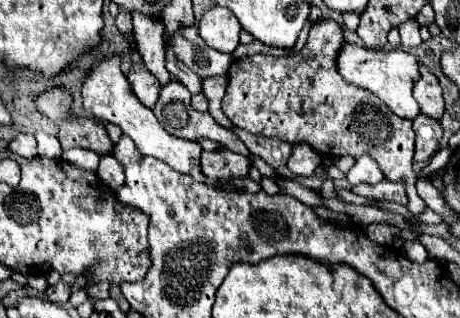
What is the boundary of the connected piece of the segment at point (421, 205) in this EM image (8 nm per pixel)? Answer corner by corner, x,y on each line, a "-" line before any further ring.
325,20
311,28
307,44
291,56
255,54
233,60
227,72
229,84
223,98
223,112
237,128
293,144
307,142
327,156
361,156
369,152
387,180
405,186
407,208
419,216
427,205
417,193
415,184
419,174
413,170
413,154
417,162
433,158
443,138
443,126
425,114
419,114
415,120
399,118
367,90
343,82
335,70
335,56
341,44
343,32
339,24

